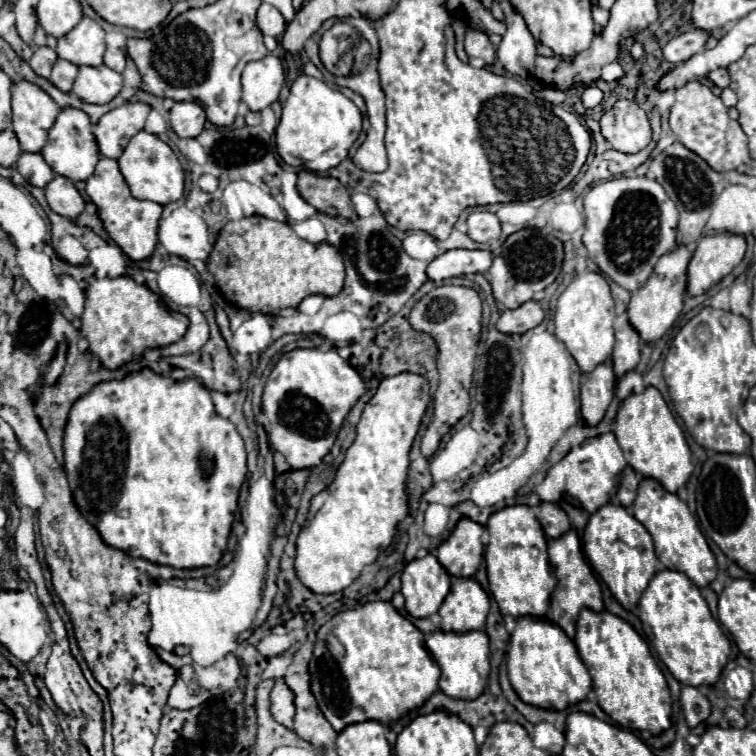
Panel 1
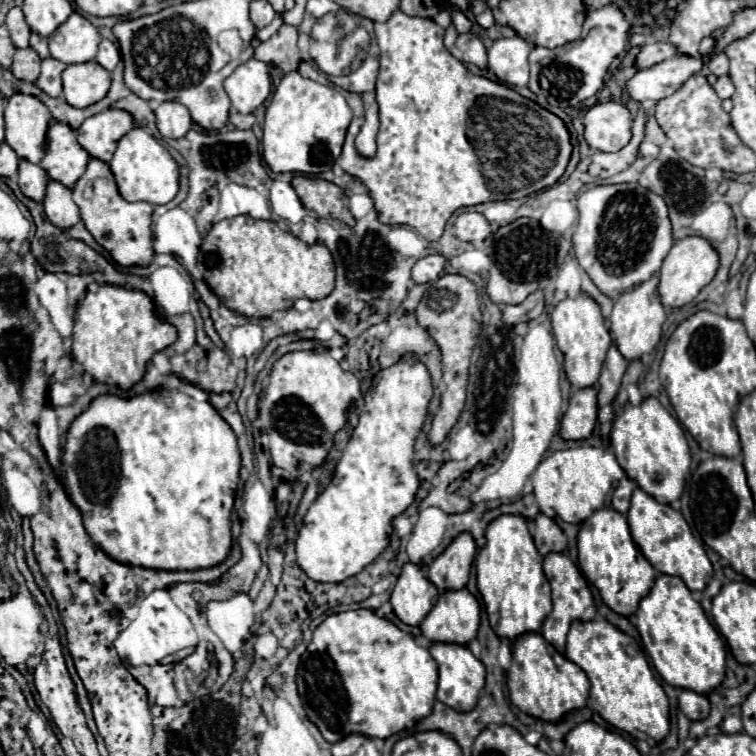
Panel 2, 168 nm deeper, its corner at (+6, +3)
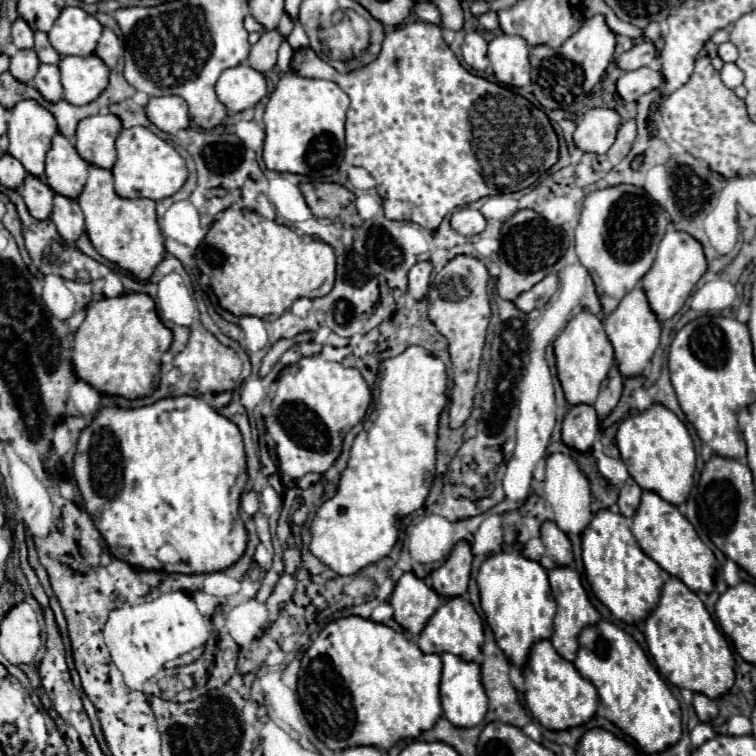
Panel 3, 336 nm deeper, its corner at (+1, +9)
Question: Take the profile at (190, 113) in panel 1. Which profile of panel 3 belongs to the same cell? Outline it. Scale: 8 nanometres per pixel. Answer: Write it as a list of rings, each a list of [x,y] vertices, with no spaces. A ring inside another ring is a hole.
[[[151,97],[147,103],[147,117],[165,133],[175,135],[179,129],[189,127],[189,107],[183,97]]]

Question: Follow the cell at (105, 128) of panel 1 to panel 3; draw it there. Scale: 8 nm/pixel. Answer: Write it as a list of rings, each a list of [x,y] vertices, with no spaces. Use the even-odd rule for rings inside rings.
[[[99,113],[87,117],[77,125],[75,147],[87,163],[111,169],[117,159],[115,139],[121,129],[121,119],[113,113]]]

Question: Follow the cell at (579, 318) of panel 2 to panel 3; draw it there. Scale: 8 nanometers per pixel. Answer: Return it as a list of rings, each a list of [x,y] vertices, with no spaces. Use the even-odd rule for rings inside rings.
[[[587,309],[583,313],[577,313],[567,323],[563,333],[557,337],[557,341],[553,343],[553,349],[555,349],[555,357],[557,357],[557,375],[563,385],[565,399],[573,405],[593,403],[599,393],[601,381],[607,377],[611,365],[615,363],[613,345],[605,333],[601,319],[593,313],[589,313]]]

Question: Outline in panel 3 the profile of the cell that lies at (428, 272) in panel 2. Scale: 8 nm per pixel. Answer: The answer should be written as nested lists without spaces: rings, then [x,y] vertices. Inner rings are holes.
[[[421,261],[411,267],[409,271],[409,291],[413,293],[415,299],[423,299],[427,289],[429,289],[429,275],[433,271],[431,261]]]

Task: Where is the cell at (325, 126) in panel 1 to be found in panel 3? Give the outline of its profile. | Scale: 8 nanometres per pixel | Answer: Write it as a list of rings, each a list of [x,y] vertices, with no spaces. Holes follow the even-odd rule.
[[[287,71],[265,107],[265,167],[271,171],[307,175],[311,179],[333,175],[345,153],[345,113],[349,103],[347,93],[337,83],[307,79],[295,71]]]

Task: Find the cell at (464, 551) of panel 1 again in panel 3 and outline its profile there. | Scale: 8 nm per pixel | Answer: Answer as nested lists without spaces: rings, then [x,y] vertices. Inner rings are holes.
[[[459,541],[445,563],[431,573],[431,587],[443,597],[457,597],[467,591],[469,575],[471,575],[471,545],[467,541]]]

